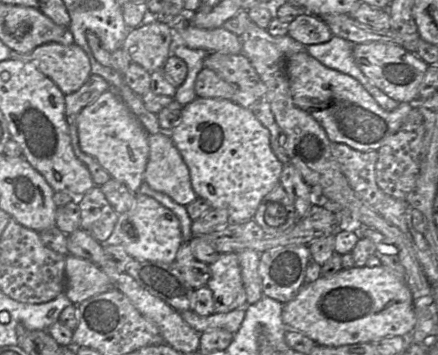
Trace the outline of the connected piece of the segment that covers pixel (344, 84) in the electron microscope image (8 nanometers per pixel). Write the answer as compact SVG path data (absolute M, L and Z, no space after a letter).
M306 51L287 59L286 73L294 104L322 125L331 142L344 143L361 152L378 150L400 128L415 105L403 102L394 110L386 111L358 80L324 66Z

